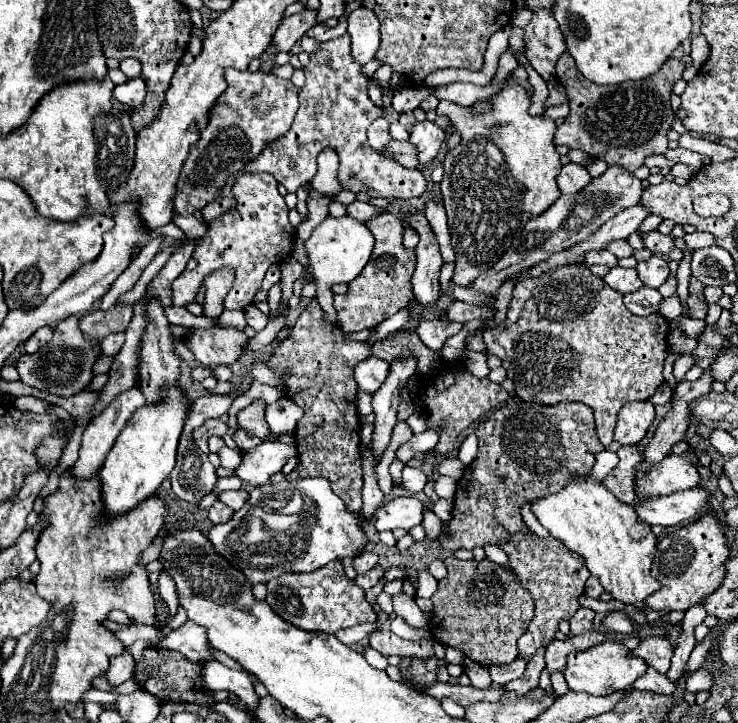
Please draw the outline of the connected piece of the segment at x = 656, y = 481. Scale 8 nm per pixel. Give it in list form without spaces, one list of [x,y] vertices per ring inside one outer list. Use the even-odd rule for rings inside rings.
[[[694,452],[668,454],[650,470],[646,480],[638,482],[638,488],[650,498],[694,488],[696,484],[700,484],[700,466],[702,464]]]

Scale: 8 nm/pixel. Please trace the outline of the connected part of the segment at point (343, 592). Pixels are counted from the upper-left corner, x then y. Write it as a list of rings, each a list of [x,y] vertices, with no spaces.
[[[334,560],[314,572],[304,574],[284,574],[266,584],[266,602],[270,608],[288,624],[294,624],[306,632],[326,632],[334,634],[342,628],[352,628],[362,622],[374,622],[376,614],[368,604],[364,590],[348,580],[340,560]]]

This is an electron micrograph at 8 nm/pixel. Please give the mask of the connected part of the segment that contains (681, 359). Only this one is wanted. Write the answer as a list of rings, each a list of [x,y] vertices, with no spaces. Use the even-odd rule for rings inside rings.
[[[682,354],[676,358],[674,362],[674,378],[680,382],[684,380],[684,374],[696,364],[696,356],[694,354]]]

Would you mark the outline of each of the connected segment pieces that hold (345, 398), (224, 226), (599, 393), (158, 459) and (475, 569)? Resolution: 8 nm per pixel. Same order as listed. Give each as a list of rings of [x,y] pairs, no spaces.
[[[310,302],[298,316],[296,326],[284,342],[270,350],[268,366],[276,372],[292,368],[286,378],[286,396],[304,408],[304,416],[296,426],[296,446],[298,446],[298,466],[286,476],[286,480],[326,476],[332,482],[332,490],[346,502],[350,512],[360,512],[362,508],[362,468],[360,468],[360,420],[356,410],[356,384],[352,380],[354,366],[370,356],[370,348],[364,342],[350,342],[344,338],[340,328],[326,324],[322,320],[322,310],[318,302]]]
[[[242,174],[242,176],[238,176],[232,192],[238,198],[236,210],[228,212],[222,218],[216,218],[214,222],[208,224],[208,236],[194,248],[194,254],[192,254],[192,258],[198,262],[196,270],[184,270],[174,280],[174,284],[172,284],[174,306],[188,306],[190,302],[194,302],[196,294],[198,294],[198,288],[200,288],[200,282],[210,272],[228,266],[228,268],[234,268],[234,284],[232,284],[226,300],[224,300],[224,308],[226,310],[244,310],[254,300],[254,296],[258,294],[266,270],[272,264],[282,262],[290,256],[292,246],[294,246],[294,228],[288,222],[288,208],[284,204],[284,198],[278,194],[278,182],[274,180],[274,176],[270,176],[270,174]]]
[[[586,266],[556,268],[538,278],[522,280],[514,286],[506,322],[484,334],[490,354],[502,360],[502,368],[516,384],[516,394],[524,402],[558,404],[584,402],[596,414],[596,432],[604,446],[610,446],[616,416],[628,402],[648,400],[664,382],[662,370],[668,354],[670,322],[660,314],[636,316],[624,302],[622,294],[608,288],[602,278],[592,276]]]
[[[168,388],[166,394],[166,402],[156,406],[142,406],[140,410],[136,410],[100,468],[100,494],[106,518],[126,514],[154,496],[176,464],[176,446],[190,400],[180,392],[180,388]]]
[[[450,556],[444,564],[448,574],[438,582],[436,594],[430,598],[434,604],[430,616],[432,638],[444,646],[458,648],[482,666],[514,662],[518,658],[516,642],[534,616],[534,600],[530,592],[522,588],[512,570],[488,558],[458,560]]]

